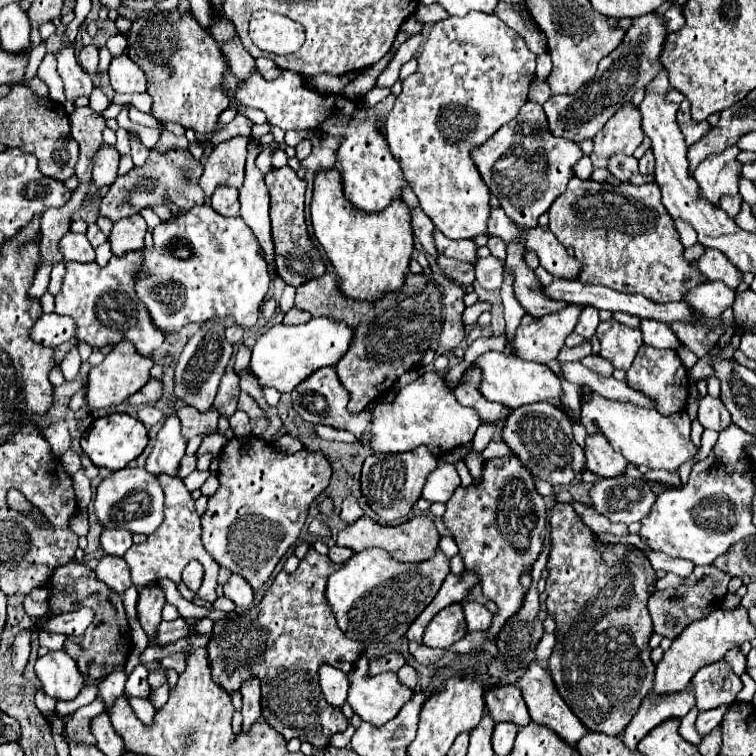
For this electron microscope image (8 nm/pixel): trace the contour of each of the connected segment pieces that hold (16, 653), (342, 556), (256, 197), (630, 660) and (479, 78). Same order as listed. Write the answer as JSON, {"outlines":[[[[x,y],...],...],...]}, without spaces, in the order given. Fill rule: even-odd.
{"outlines":[[[[22,630],[20,634],[16,634],[14,644],[12,644],[12,666],[16,672],[20,674],[24,672],[28,654],[30,654],[30,630]]],[[[336,544],[336,546],[332,546],[332,548],[330,548],[330,552],[328,552],[330,560],[332,560],[332,562],[336,562],[336,564],[344,564],[352,554],[354,554],[352,550],[348,550],[348,548],[344,548],[344,546],[338,546],[338,544]]],[[[248,138],[248,158],[246,158],[246,176],[244,184],[238,188],[240,196],[240,216],[252,228],[260,246],[264,248],[264,258],[274,266],[274,242],[270,234],[270,198],[264,184],[264,174],[256,168],[254,160],[260,154],[260,144],[256,138]]],[[[556,504],[550,510],[552,526],[552,550],[548,558],[548,580],[546,580],[546,606],[556,620],[556,646],[552,650],[548,670],[564,702],[572,708],[578,720],[590,730],[606,736],[618,736],[624,732],[624,726],[636,714],[642,698],[654,686],[654,662],[650,660],[650,634],[652,622],[646,608],[650,594],[654,592],[654,570],[646,556],[638,550],[628,554],[628,560],[608,568],[600,558],[600,552],[594,548],[598,542],[592,530],[582,524],[570,504]]],[[[472,12],[472,14],[466,14],[462,18],[450,16],[448,20],[436,22],[432,26],[430,34],[428,34],[428,40],[422,44],[422,52],[418,54],[418,70],[412,76],[408,76],[406,80],[402,80],[402,92],[396,98],[394,108],[388,112],[388,118],[386,118],[386,140],[388,140],[388,146],[390,146],[392,156],[400,162],[400,168],[404,170],[406,182],[410,182],[414,194],[418,196],[420,208],[434,222],[436,230],[440,230],[444,236],[448,236],[452,240],[462,240],[462,238],[472,240],[478,234],[486,234],[486,222],[488,222],[488,214],[490,214],[490,190],[484,184],[484,180],[480,178],[480,174],[478,174],[478,170],[476,170],[476,166],[474,166],[474,162],[470,158],[470,150],[474,146],[480,146],[482,142],[486,142],[500,126],[504,126],[506,122],[510,122],[512,118],[518,116],[518,110],[528,100],[528,90],[530,90],[530,84],[532,84],[532,78],[534,78],[534,68],[536,68],[536,54],[532,54],[526,48],[524,40],[510,26],[506,26],[494,14]]]]}

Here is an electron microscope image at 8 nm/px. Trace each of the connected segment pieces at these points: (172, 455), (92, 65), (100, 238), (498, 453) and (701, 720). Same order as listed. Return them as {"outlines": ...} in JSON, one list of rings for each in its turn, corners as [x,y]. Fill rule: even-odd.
{"outlines":[[[[170,414],[162,430],[158,432],[158,440],[146,460],[146,468],[152,474],[176,476],[184,452],[186,452],[186,440],[180,434],[180,420],[176,418],[176,414]]],[[[94,44],[84,46],[82,52],[78,54],[78,60],[80,60],[80,66],[82,66],[88,74],[96,74],[96,70],[98,70],[98,48],[96,48]]],[[[90,224],[90,226],[88,226],[86,236],[88,236],[88,240],[90,240],[90,244],[92,244],[94,248],[98,248],[100,244],[104,244],[104,242],[108,240],[108,236],[106,236],[106,234],[96,226],[96,224]]],[[[492,440],[488,444],[488,448],[482,452],[484,460],[492,460],[492,458],[504,458],[504,456],[512,456],[512,450],[502,442],[502,440]]],[[[718,706],[716,710],[700,712],[700,714],[698,714],[698,720],[696,720],[696,728],[698,728],[698,732],[700,732],[702,736],[706,736],[712,728],[720,726],[720,722],[722,722],[724,714],[728,712],[728,708],[730,708],[730,706]]]]}

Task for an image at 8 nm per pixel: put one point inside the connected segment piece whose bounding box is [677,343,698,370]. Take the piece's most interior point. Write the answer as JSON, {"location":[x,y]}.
{"location":[688,358]}

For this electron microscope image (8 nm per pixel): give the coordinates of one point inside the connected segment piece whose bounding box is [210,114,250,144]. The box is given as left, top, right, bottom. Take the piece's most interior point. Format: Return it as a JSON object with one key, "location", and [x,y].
{"location":[239,126]}

